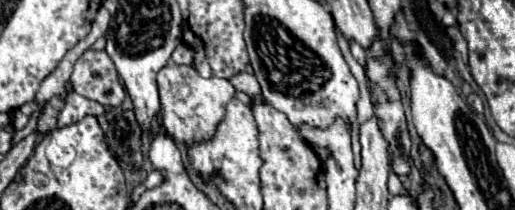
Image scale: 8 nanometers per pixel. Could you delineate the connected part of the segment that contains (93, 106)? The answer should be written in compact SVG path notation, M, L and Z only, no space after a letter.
M68 93L66 97L66 103L64 107L60 109L58 117L56 117L56 127L54 129L62 129L66 125L74 125L78 123L80 119L84 119L86 115L102 115L104 113L104 107L96 101L90 101L78 93Z

